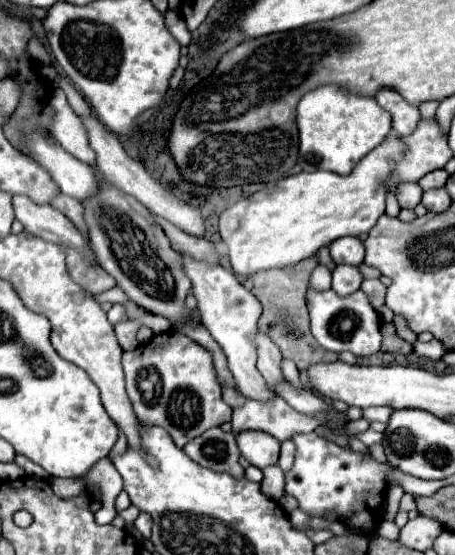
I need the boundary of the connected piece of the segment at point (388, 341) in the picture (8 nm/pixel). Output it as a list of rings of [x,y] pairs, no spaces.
[[[382,323],[382,351],[388,351],[388,353],[402,353],[402,355],[408,355],[412,353],[412,345],[406,343],[404,339],[400,339],[396,335],[396,329],[392,329],[394,325],[392,323]]]

